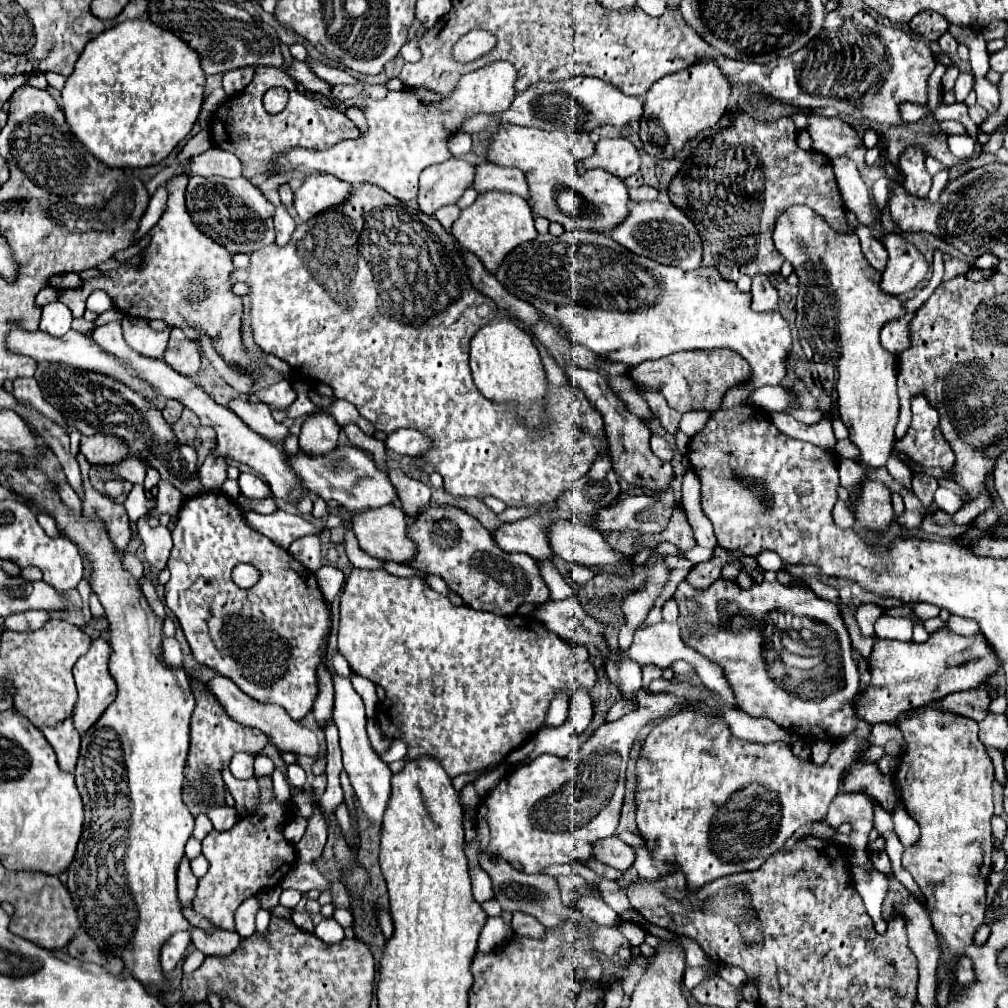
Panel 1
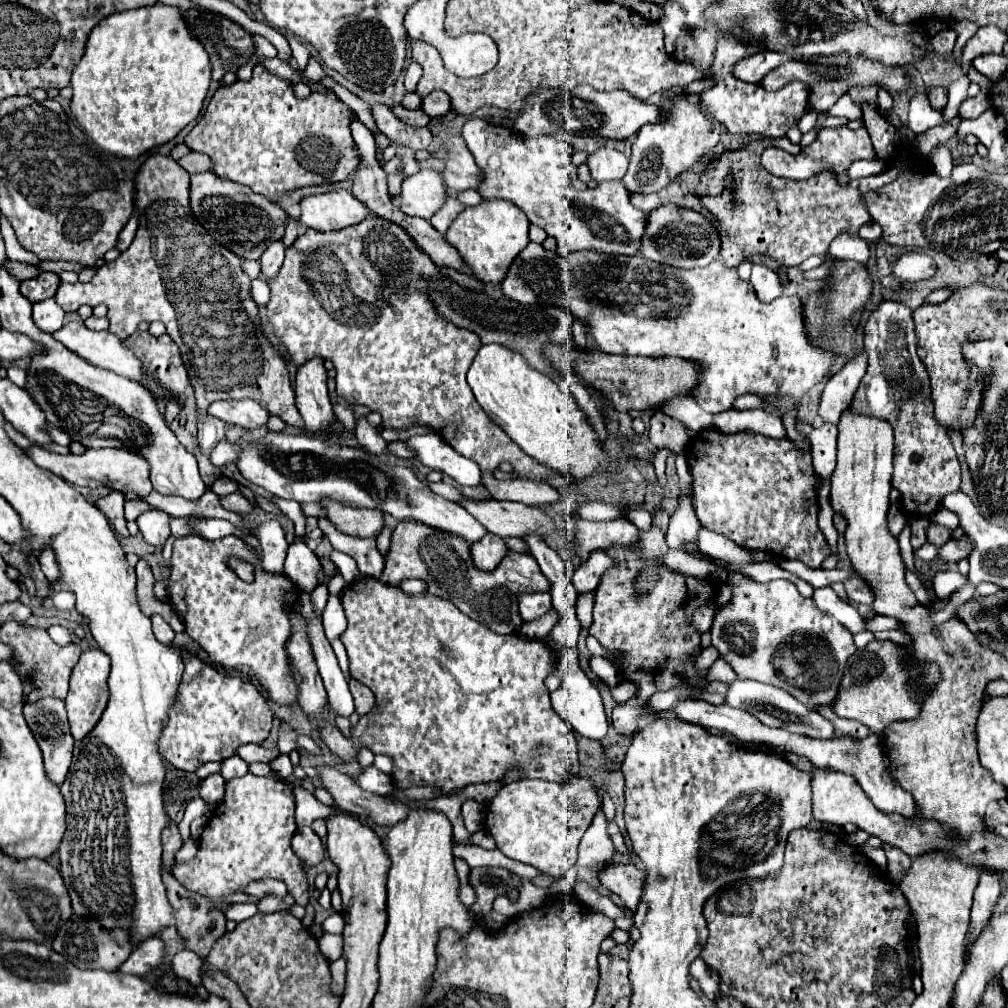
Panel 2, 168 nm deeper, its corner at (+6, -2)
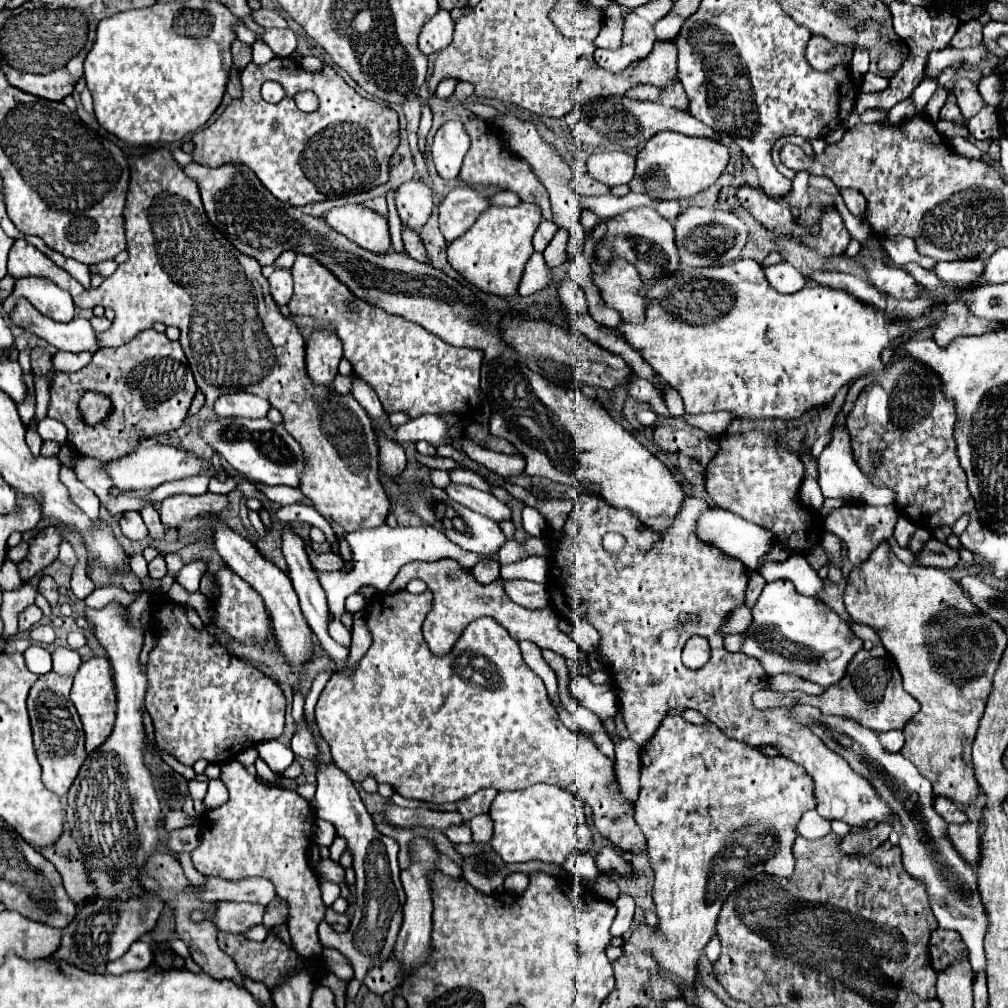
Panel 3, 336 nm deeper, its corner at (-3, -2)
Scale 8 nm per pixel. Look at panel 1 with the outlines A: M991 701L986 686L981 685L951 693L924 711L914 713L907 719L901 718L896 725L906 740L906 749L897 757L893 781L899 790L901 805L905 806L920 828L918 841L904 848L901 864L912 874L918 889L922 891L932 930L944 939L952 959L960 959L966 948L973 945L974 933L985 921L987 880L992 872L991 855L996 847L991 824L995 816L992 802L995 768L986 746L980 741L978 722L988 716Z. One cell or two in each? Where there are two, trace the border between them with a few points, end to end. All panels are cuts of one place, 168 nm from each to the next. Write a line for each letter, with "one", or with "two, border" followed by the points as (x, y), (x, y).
A: two, border (930, 707), (933, 705), (949, 710), (973, 718), (977, 722)

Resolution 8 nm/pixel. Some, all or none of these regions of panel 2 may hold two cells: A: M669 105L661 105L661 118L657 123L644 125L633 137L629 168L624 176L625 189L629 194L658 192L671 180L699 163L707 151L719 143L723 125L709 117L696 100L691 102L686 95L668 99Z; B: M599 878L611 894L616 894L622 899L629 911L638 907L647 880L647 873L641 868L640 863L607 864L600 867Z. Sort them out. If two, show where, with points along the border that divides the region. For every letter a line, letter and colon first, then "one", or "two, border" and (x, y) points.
A: one
B: one

